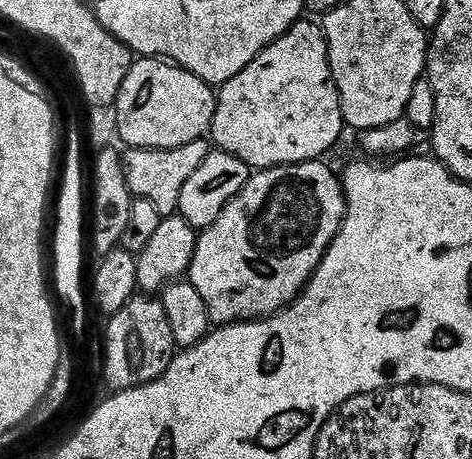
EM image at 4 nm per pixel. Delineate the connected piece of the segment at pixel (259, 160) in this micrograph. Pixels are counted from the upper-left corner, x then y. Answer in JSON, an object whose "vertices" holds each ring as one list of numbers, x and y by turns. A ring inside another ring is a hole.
{"vertices":[[300,19,285,35,281,35,241,71,218,90,210,140,216,141,224,153,241,159,252,171,272,169,278,165,296,165,326,158,326,153,339,141,345,130,339,93,331,80,331,64,323,30,308,19]]}

